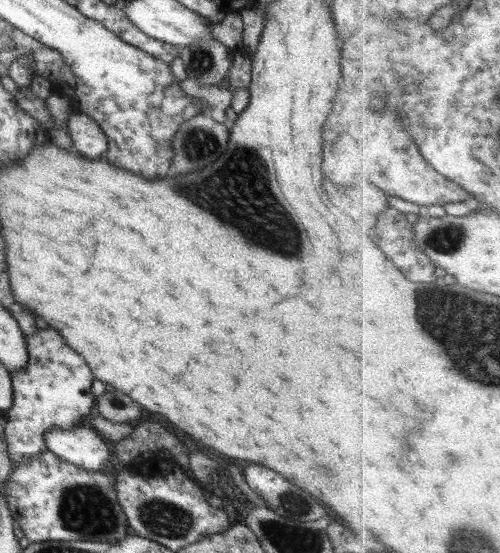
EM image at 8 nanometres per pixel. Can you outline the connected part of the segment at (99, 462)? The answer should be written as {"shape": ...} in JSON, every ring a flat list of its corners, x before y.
{"shape":[[90,428,47,430,43,444,58,458,82,470,99,471,113,458,111,443]]}

